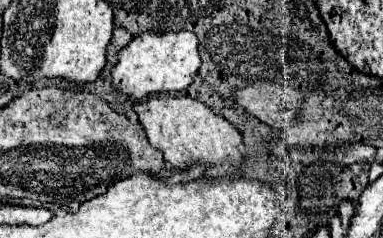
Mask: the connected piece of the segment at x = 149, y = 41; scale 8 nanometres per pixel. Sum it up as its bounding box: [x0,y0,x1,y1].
[113,31,201,99]

